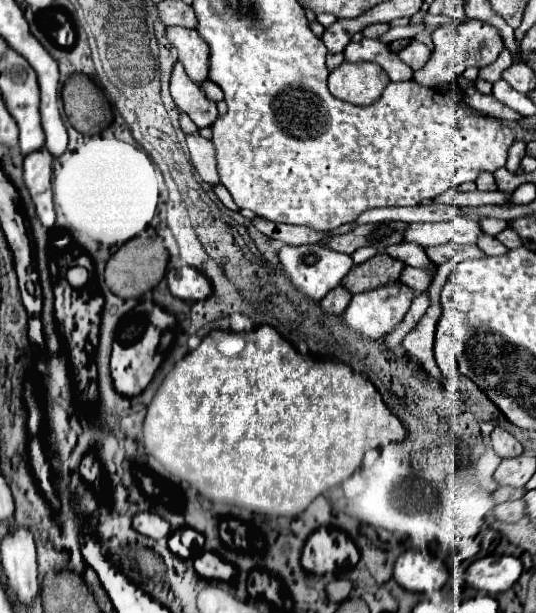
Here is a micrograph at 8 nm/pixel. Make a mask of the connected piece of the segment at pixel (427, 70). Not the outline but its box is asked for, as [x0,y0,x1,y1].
[413,19,503,88]

